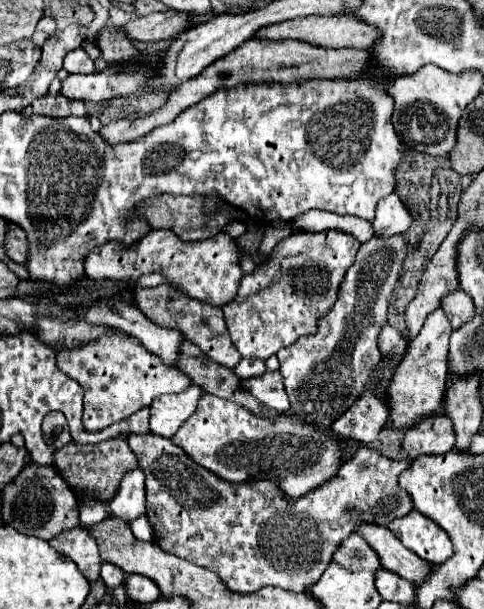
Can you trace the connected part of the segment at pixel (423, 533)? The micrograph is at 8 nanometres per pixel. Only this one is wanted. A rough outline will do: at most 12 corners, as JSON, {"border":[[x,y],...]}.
{"border":[[418,510],[388,528],[438,566],[454,554],[448,534]]}

